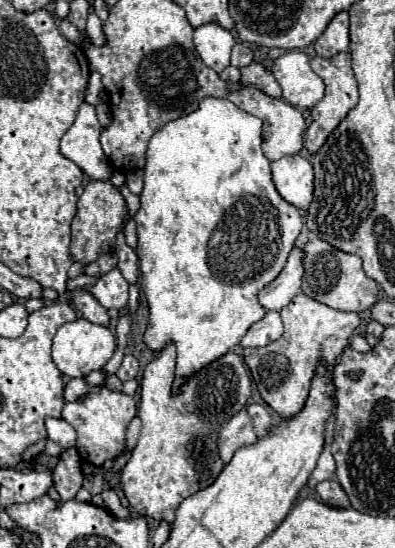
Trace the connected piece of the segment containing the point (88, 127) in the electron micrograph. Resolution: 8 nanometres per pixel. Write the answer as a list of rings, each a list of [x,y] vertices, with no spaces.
[[[82,103],[76,121],[60,141],[60,153],[74,161],[90,179],[106,181],[112,175],[112,167],[100,147],[100,131],[96,109]]]

